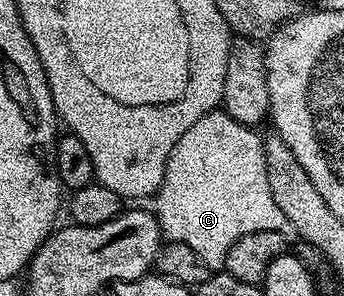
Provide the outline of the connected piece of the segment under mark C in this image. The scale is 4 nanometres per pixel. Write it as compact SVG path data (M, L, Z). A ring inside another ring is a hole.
M222 108L201 115L201 119L197 119L197 123L193 123L193 127L186 129L177 139L168 157L158 192L153 197L153 212L164 238L168 242L188 246L212 271L224 268L226 252L241 236L257 231L277 232L285 225L281 208L269 189L264 138L255 133L257 132L252 126L242 125Z

